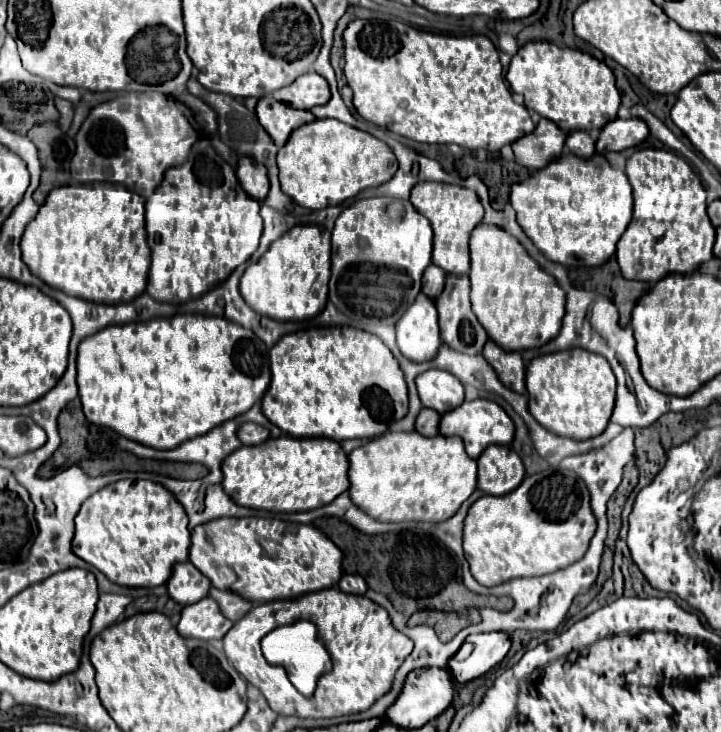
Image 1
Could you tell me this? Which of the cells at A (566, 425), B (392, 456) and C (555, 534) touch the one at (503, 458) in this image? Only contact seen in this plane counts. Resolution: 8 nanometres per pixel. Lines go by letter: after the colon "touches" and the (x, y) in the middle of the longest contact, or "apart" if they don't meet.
A: apart
B: touches (476, 473)
C: touches (506, 493)

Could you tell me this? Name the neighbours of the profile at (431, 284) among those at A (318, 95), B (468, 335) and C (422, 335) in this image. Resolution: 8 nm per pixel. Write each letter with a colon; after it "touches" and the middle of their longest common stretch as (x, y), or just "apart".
A: apart
B: touches (443, 287)
C: touches (427, 295)

